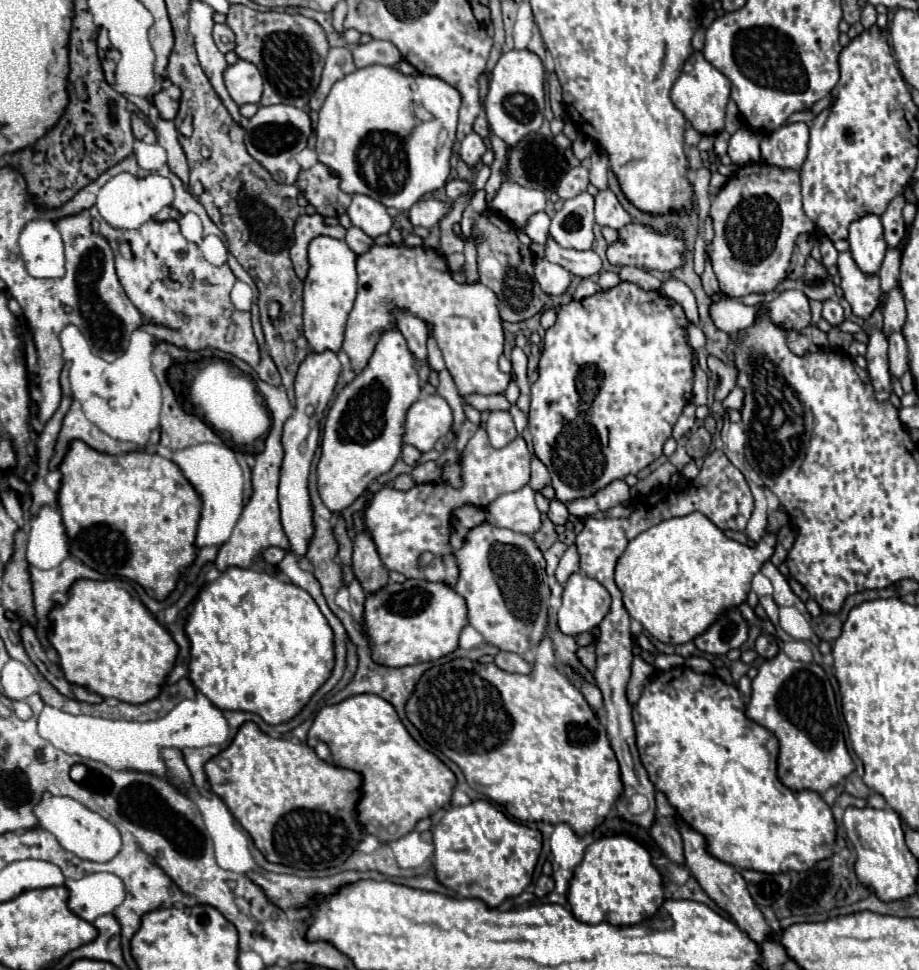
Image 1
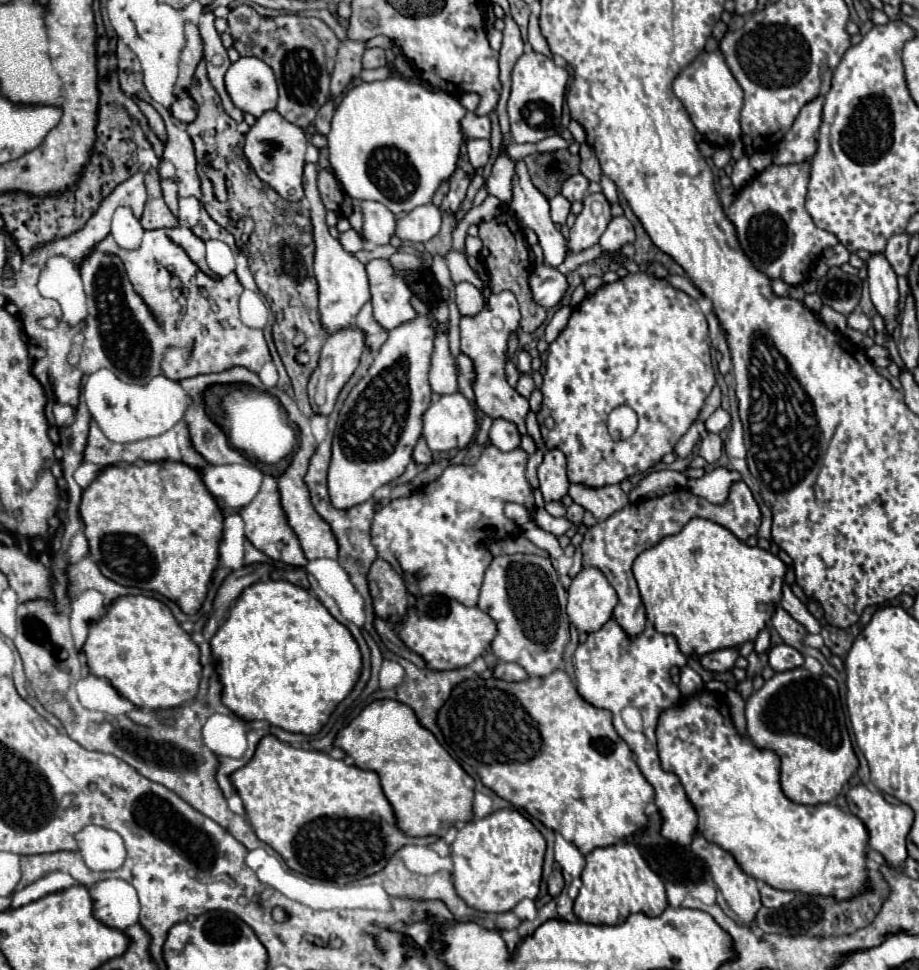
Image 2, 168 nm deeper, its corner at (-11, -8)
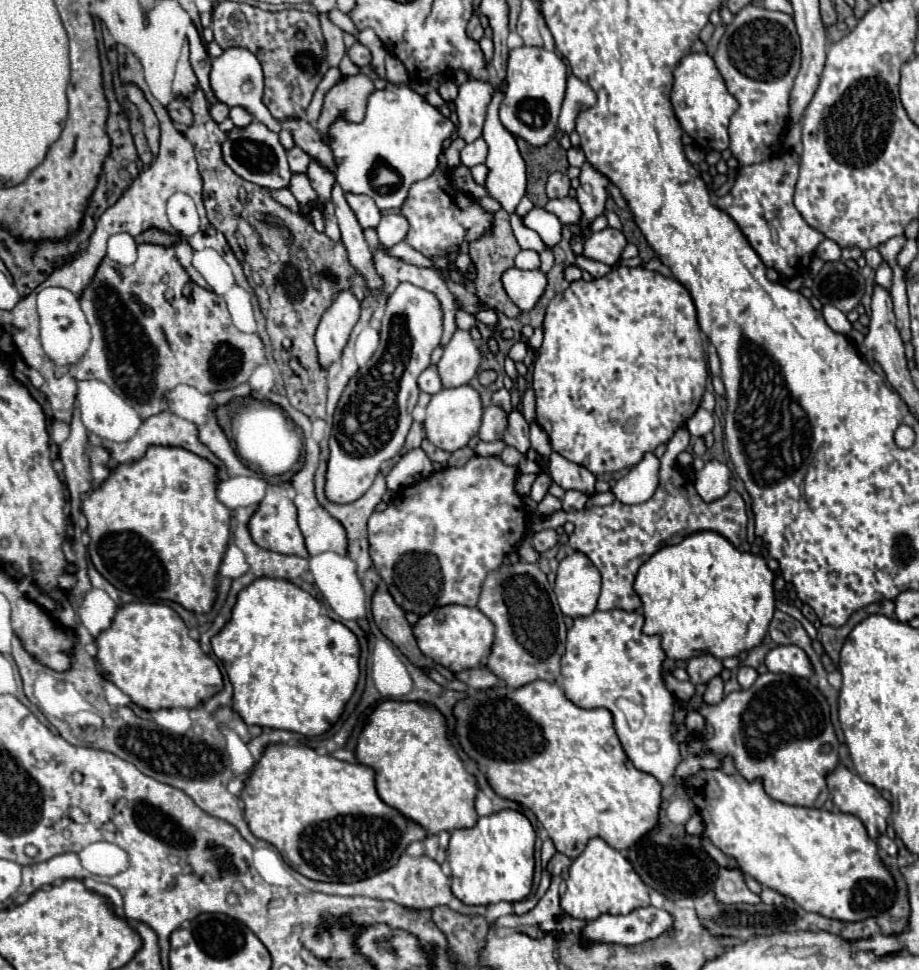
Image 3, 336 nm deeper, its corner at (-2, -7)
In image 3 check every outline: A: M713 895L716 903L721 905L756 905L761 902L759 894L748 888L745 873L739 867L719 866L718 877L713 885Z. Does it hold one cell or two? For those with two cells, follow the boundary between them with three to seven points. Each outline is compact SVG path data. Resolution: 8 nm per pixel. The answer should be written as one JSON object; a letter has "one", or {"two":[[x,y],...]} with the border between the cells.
{"A":"one"}

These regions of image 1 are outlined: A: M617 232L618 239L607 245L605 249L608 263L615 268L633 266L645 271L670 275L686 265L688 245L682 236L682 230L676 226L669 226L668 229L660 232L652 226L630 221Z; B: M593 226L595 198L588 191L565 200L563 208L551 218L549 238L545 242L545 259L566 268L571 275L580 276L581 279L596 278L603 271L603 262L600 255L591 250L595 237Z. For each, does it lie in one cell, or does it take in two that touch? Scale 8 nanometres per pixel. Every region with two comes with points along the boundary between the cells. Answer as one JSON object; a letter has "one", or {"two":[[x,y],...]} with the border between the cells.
{"A":"one","B":{"two":[[549,237],[565,248],[590,249]]}}

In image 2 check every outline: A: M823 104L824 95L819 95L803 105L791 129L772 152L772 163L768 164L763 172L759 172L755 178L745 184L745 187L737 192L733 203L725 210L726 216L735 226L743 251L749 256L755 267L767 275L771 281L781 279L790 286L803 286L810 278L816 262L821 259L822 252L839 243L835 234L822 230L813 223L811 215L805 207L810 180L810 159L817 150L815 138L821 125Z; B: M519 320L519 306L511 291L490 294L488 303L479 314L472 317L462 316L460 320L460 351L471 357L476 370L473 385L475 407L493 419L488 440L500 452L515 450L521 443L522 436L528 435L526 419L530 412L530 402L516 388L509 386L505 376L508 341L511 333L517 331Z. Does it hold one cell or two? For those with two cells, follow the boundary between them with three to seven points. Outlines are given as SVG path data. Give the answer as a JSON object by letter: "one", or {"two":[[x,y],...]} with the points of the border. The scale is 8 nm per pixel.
{"A":{"two":[[809,160],[805,159],[797,163],[786,164],[772,163]]},"B":{"two":[[493,419],[495,417],[508,419],[521,436]]}}

